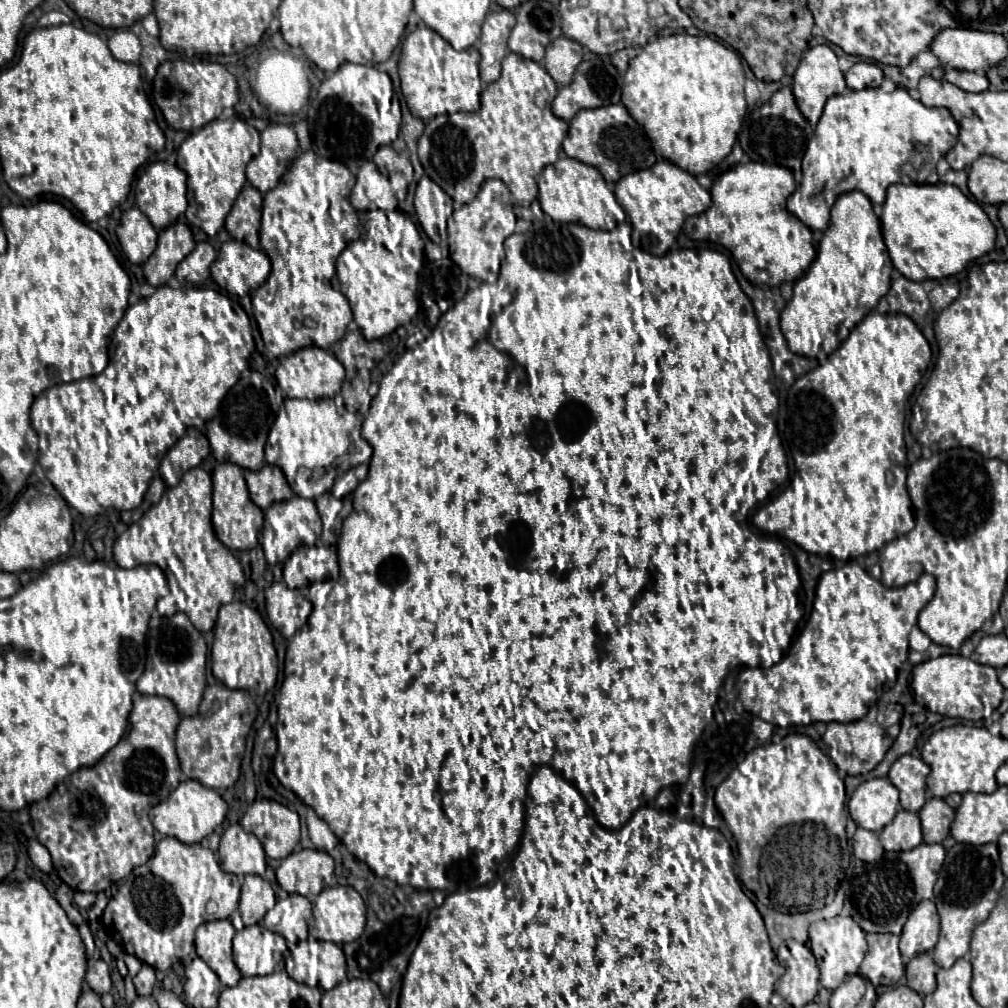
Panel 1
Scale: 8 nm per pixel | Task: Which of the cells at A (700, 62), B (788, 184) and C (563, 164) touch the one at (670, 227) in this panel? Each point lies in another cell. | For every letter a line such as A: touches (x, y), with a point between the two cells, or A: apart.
A: touches (678, 166)
B: touches (698, 213)
C: touches (619, 203)

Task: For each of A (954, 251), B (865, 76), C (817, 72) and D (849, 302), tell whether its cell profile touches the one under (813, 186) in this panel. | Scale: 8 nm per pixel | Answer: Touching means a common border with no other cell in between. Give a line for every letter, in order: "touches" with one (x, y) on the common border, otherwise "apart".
A: touches (901, 183)
B: touches (865, 87)
C: touches (824, 106)
D: touches (844, 192)

